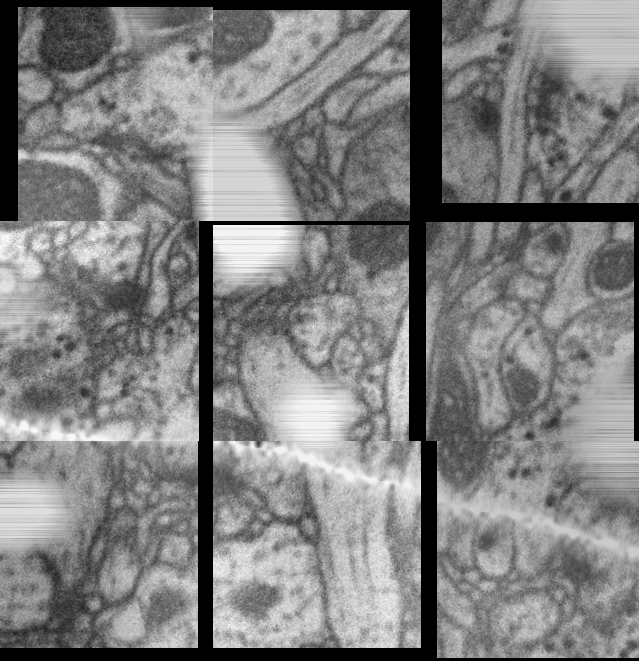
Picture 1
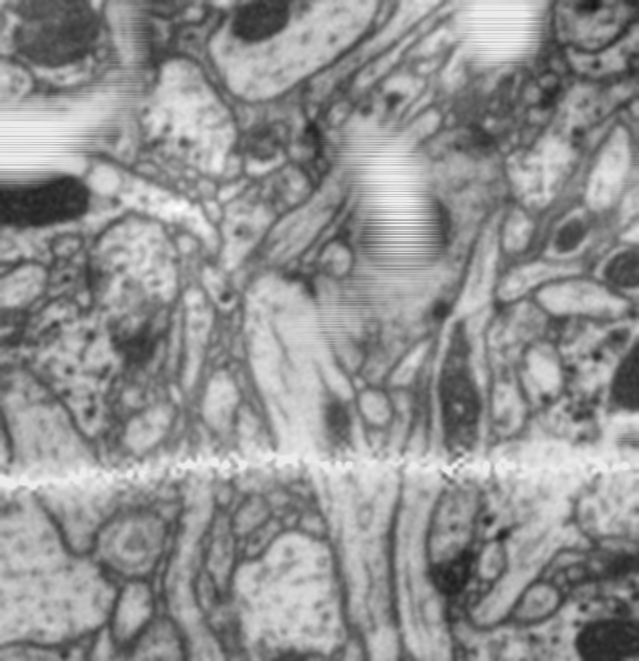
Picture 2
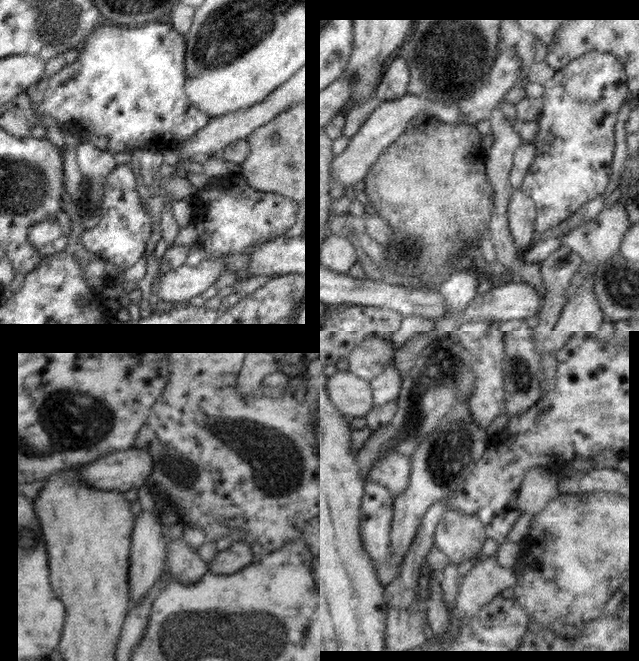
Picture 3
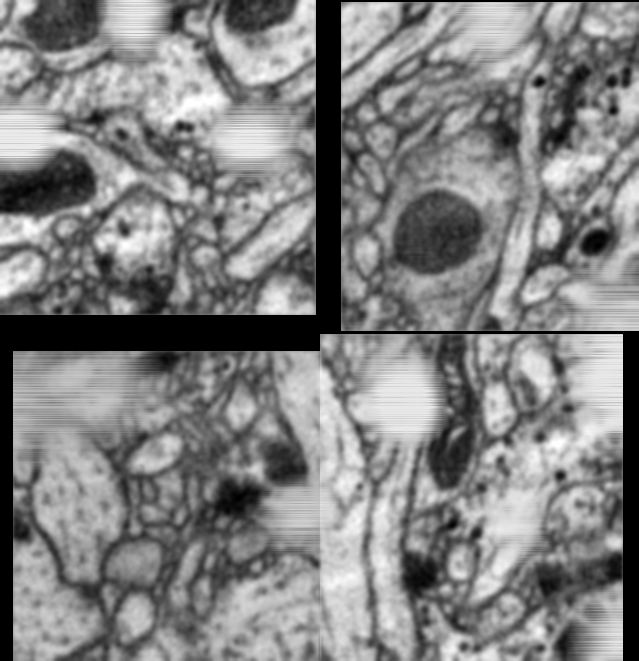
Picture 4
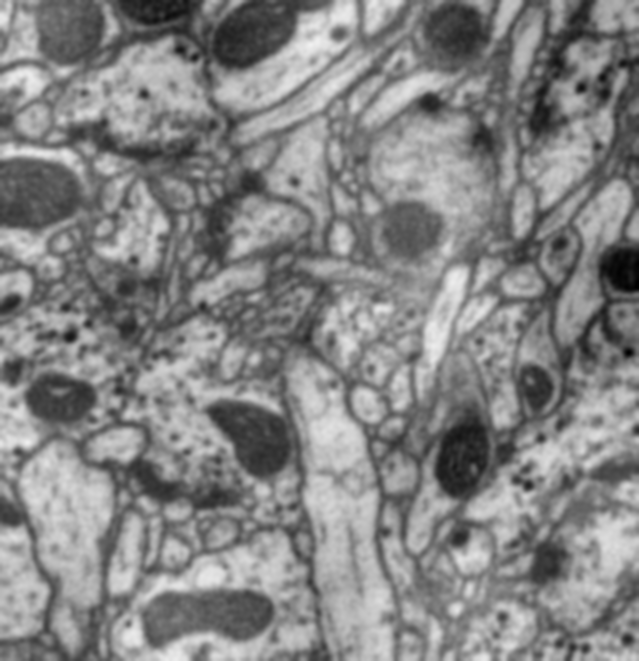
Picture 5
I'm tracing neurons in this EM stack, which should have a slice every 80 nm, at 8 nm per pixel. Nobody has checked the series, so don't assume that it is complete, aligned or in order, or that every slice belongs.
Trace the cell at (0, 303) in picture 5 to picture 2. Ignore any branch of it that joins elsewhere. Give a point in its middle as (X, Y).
(14, 290)

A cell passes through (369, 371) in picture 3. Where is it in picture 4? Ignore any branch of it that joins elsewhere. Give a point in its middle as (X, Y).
(353, 345)

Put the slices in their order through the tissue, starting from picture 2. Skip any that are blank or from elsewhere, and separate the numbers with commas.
2, 4, 1, 5, 3

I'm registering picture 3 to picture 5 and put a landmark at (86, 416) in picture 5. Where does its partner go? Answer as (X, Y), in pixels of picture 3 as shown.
(103, 438)

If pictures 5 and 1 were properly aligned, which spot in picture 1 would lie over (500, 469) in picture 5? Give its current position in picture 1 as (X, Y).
(499, 464)

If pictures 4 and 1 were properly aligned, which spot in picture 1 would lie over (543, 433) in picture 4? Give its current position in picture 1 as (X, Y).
(543, 429)

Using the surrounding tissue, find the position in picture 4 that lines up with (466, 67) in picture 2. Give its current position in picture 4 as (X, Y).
(497, 68)

